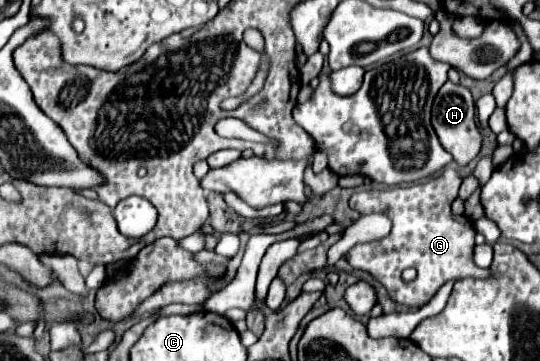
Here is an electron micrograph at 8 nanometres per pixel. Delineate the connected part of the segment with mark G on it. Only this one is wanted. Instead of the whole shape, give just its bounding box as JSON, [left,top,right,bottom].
[345,166,491,308]

